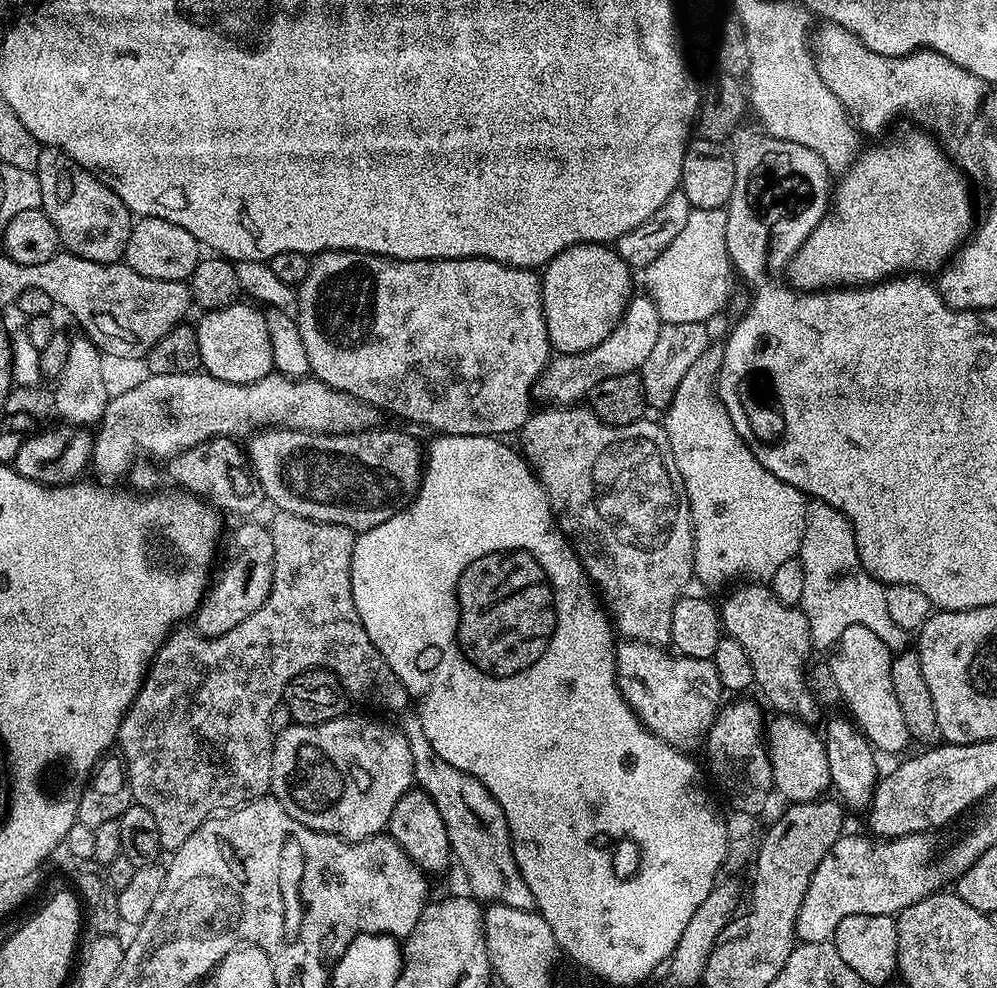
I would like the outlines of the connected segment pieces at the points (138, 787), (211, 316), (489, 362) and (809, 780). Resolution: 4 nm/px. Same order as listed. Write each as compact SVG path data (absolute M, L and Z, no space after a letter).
M277 511L275 515L272 524L267 525L270 538L274 542L274 570L272 571L272 589L266 602L262 602L262 606L258 606L258 610L254 610L254 614L250 614L250 618L246 618L246 622L238 622L238 626L234 626L234 630L226 630L226 634L221 636L204 636L192 626L173 628L165 638L164 645L156 652L152 665L148 667L148 672L144 675L144 685L138 690L134 702L128 707L128 712L120 723L118 748L128 770L128 787L132 789L133 801L146 806L146 810L150 810L150 815L154 817L154 822L158 825L158 842L161 849L178 849L182 846L182 842L186 842L186 838L190 838L190 834L194 834L194 830L198 830L198 826L202 826L213 816L227 813L229 810L239 808L241 804L249 804L252 800L259 800L269 795L272 786L272 746L274 743L272 715L275 714L276 707L278 709L281 707L286 686L298 674L311 668L328 668L331 672L336 673L353 701L380 700L381 706L388 712L401 711L400 713L403 713L405 711L403 708L407 704L409 707L410 697L406 686L402 686L400 676L394 674L394 670L386 662L386 658L382 658L382 654L374 646L374 642L370 642L370 634L366 634L366 630L362 626L362 618L354 606L352 555L357 533L346 526L318 522L289 512Z
M244 303L205 311L200 324L195 325L203 371L231 384L258 382L273 371L270 334L266 330L264 312Z
M322 252L319 253L309 263L306 278L298 286L296 292L297 314L296 325L298 330L302 330L302 342L306 346L306 355L310 357L311 375L322 381L326 386L330 386L339 392L350 394L362 402L372 404L379 408L381 413L393 412L396 416L401 416L404 420L409 420L412 424L425 424L428 428L433 428L433 433L441 436L495 436L497 438L508 438L508 435L519 433L534 411L534 389L536 379L544 372L545 366L553 351L552 343L548 341L548 331L546 330L546 318L544 317L544 307L540 297L541 277L530 268L512 268L508 264L499 264L497 260L483 260L481 256L471 256L465 260L394 260L390 256L376 256L372 252Z
M776 714L773 715L773 720L771 721L770 719L767 721L766 724L766 747L767 747L767 751L768 751L768 756L769 756L769 760L770 760L770 766L773 768L773 782L775 784L775 791L777 793L781 792L782 795L785 796L785 798L787 799L786 801L791 802L793 804L800 804L800 803L808 803L811 800L819 800L821 799L821 797L823 797L825 795L824 791L829 791L829 783L826 781L826 765L824 762L824 742L823 739L818 738L817 734L817 729L816 732L814 729L810 728L808 729L806 725L807 723L804 722L796 722L796 723L800 723L800 724L792 724L792 720L793 717L791 715L788 714Z

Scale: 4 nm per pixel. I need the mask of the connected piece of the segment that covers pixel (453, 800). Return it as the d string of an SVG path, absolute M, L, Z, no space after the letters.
M408 715L403 717L405 720L404 724L402 723L402 731L406 742L410 742L415 783L423 788L426 794L430 794L434 806L438 806L438 814L442 814L455 863L460 863L460 868L472 887L471 895L480 902L514 906L514 910L535 909L534 894L530 894L530 886L526 886L512 853L512 839L508 833L508 823L502 814L502 806L498 806L496 799L475 776L466 774L450 766L450 762L438 758L434 746L430 746L430 738L426 738L424 723L420 721L419 716Z

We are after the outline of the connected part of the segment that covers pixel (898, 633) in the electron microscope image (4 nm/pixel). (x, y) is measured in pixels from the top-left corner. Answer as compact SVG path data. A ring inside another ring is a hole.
M820 500L809 501L798 558L804 574L798 606L806 614L815 649L831 649L846 627L854 625L872 630L893 652L907 647L909 633L895 625L887 612L885 585L862 568L852 525L843 512Z

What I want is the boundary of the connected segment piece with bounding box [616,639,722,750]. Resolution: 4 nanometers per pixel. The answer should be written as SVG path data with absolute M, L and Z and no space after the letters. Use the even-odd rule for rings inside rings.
M625 639L616 645L616 664L648 664L648 688L652 688L652 708L648 712L660 712L658 738L681 750L692 750L705 739L722 707L720 679L711 660L673 654L655 644Z

